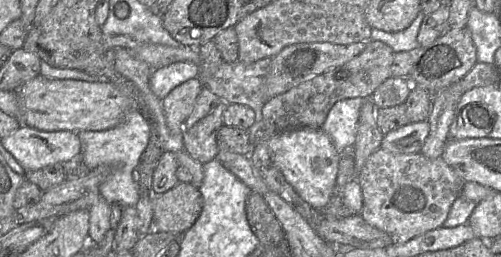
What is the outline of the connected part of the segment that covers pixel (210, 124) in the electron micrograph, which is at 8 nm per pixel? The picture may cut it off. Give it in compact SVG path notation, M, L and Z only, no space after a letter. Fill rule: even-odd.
M221 101L205 118L183 131L183 148L196 161L205 164L217 158L217 135L222 127L227 103Z

